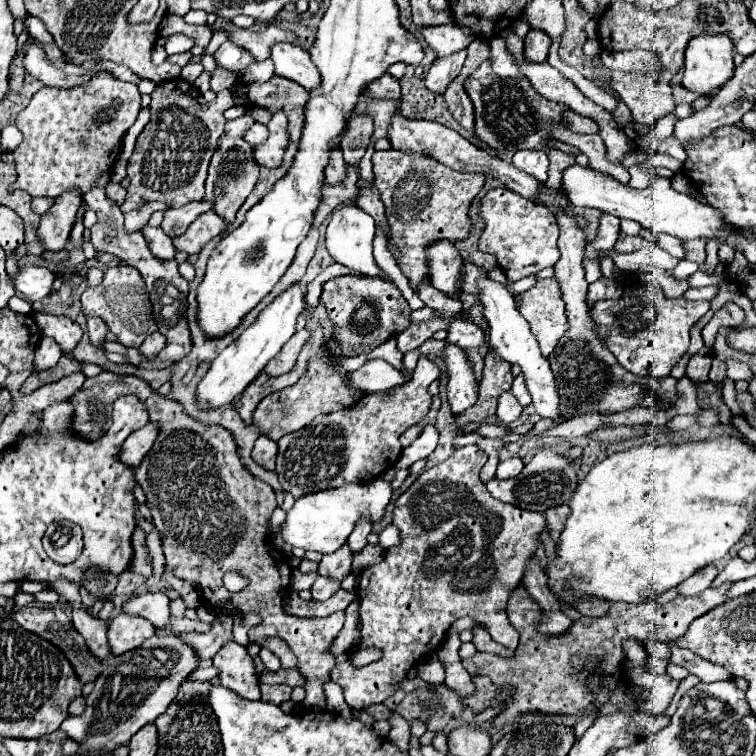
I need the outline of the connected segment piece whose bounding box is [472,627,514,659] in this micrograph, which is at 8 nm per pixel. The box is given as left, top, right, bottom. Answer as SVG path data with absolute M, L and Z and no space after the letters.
M474 627L474 639L472 643L476 645L478 651L486 651L486 653L494 653L494 655L500 655L500 657L514 657L514 651L512 649L506 649L506 647L500 647L496 641L490 639L488 631L482 629L482 627Z

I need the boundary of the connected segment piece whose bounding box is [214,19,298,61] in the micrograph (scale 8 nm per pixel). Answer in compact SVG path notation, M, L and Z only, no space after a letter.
M218 19L214 29L222 29L228 31L230 39L234 43L238 43L240 47L248 49L256 61L266 61L270 57L270 49L276 43L292 43L298 45L298 37L294 31L284 31L278 25L264 25L264 23L254 23L250 29L240 29L234 27L230 21L226 19Z

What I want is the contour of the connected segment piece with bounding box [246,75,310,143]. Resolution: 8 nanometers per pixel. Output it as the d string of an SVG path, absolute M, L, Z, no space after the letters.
M272 77L266 83L250 83L248 89L248 101L252 105L266 107L270 113L284 111L290 121L290 141L298 143L304 127L304 109L308 103L310 93L304 91L298 83L292 83L284 77Z

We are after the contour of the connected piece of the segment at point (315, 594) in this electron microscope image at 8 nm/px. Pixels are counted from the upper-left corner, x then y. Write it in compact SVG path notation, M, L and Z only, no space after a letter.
M316 579L314 585L310 587L312 593L312 601L326 601L330 599L336 591L340 589L340 583L328 583L328 579Z

